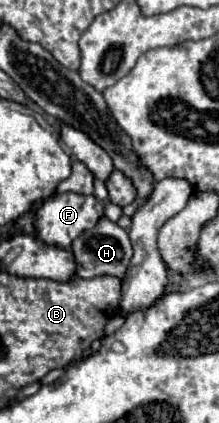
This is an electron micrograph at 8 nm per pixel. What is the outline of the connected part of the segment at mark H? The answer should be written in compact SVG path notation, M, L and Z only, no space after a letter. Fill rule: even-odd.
M101 219L97 227L85 231L83 235L79 235L73 241L71 253L75 257L79 277L95 279L95 277L103 277L103 275L113 275L113 277L123 279L127 273L129 261L133 257L133 247L129 241L129 233L125 229L121 229L117 223L113 223L109 219Z

